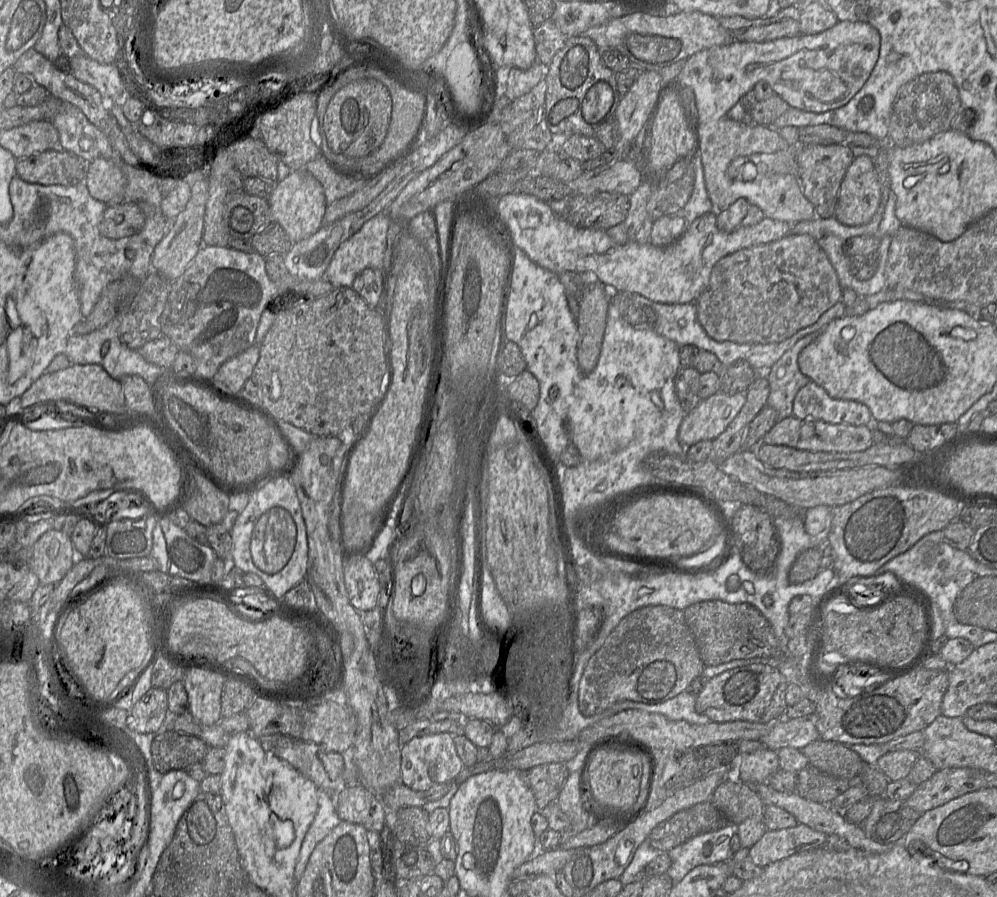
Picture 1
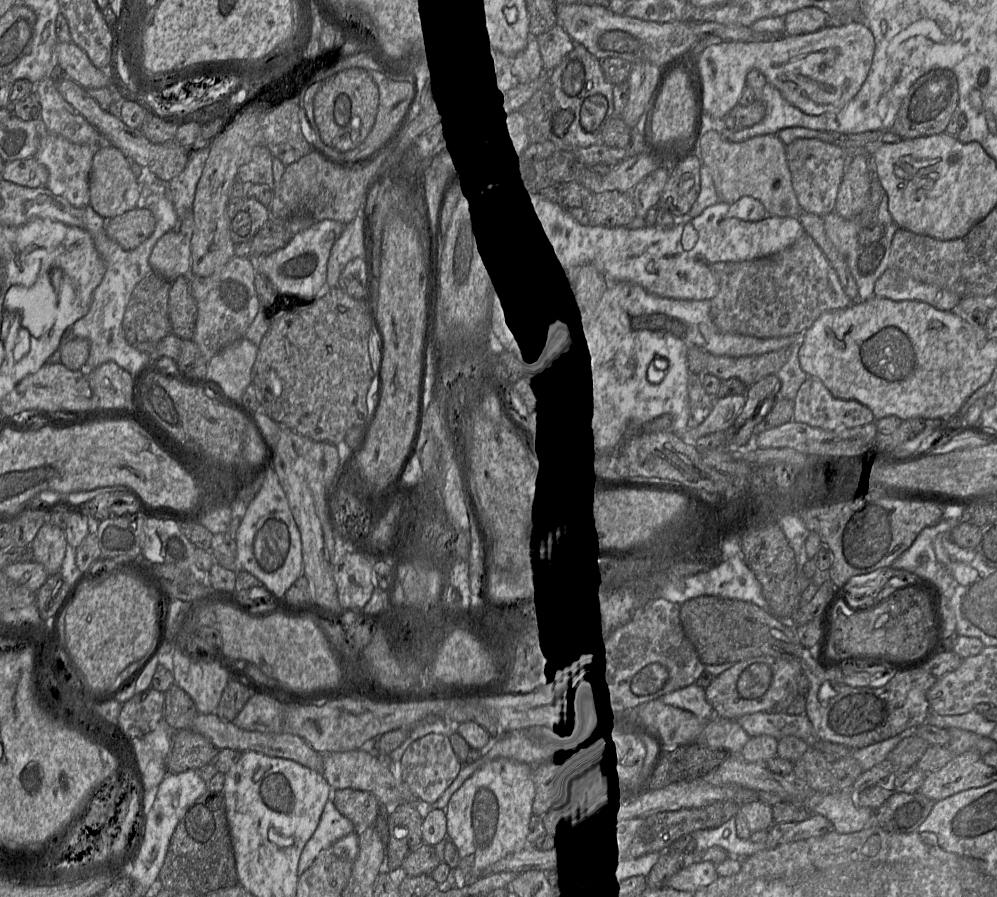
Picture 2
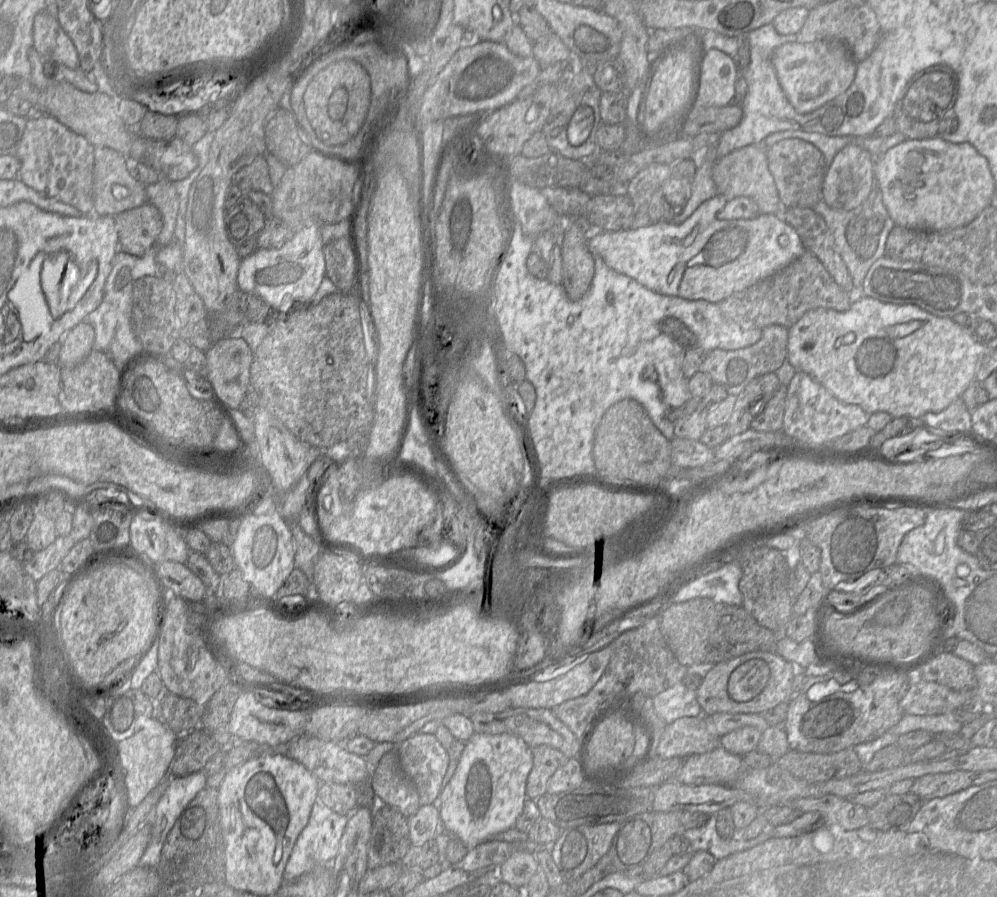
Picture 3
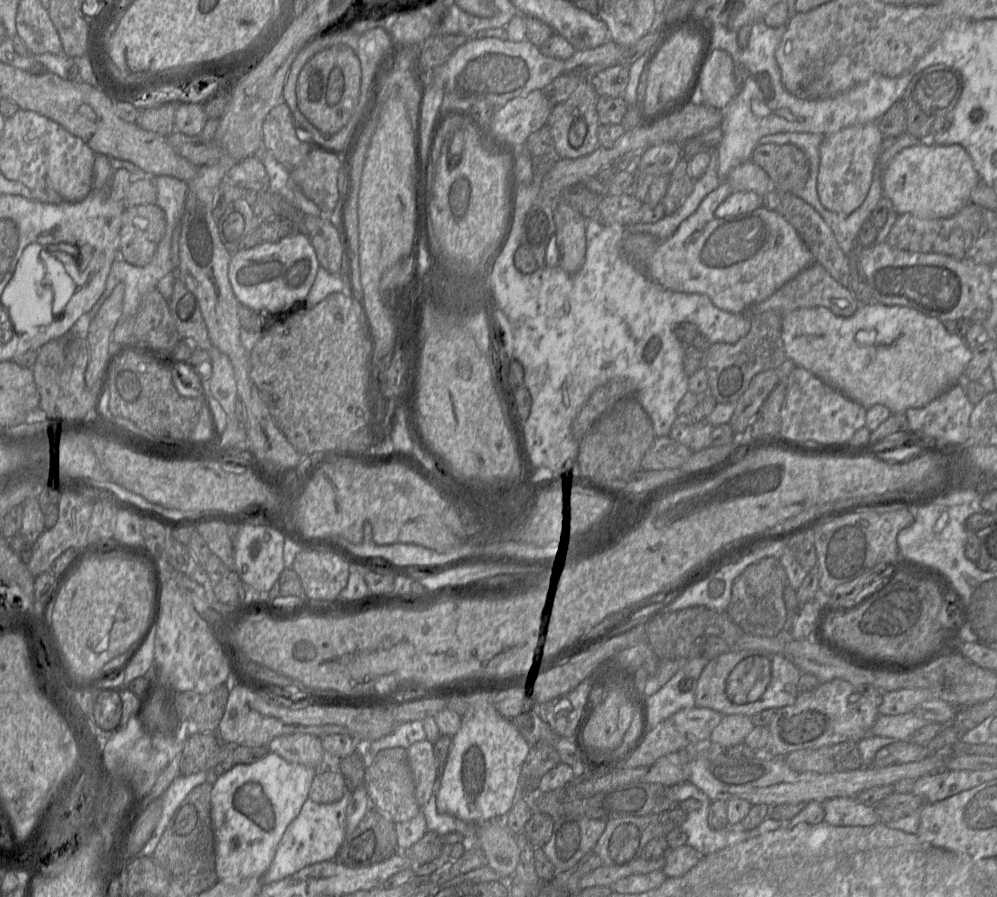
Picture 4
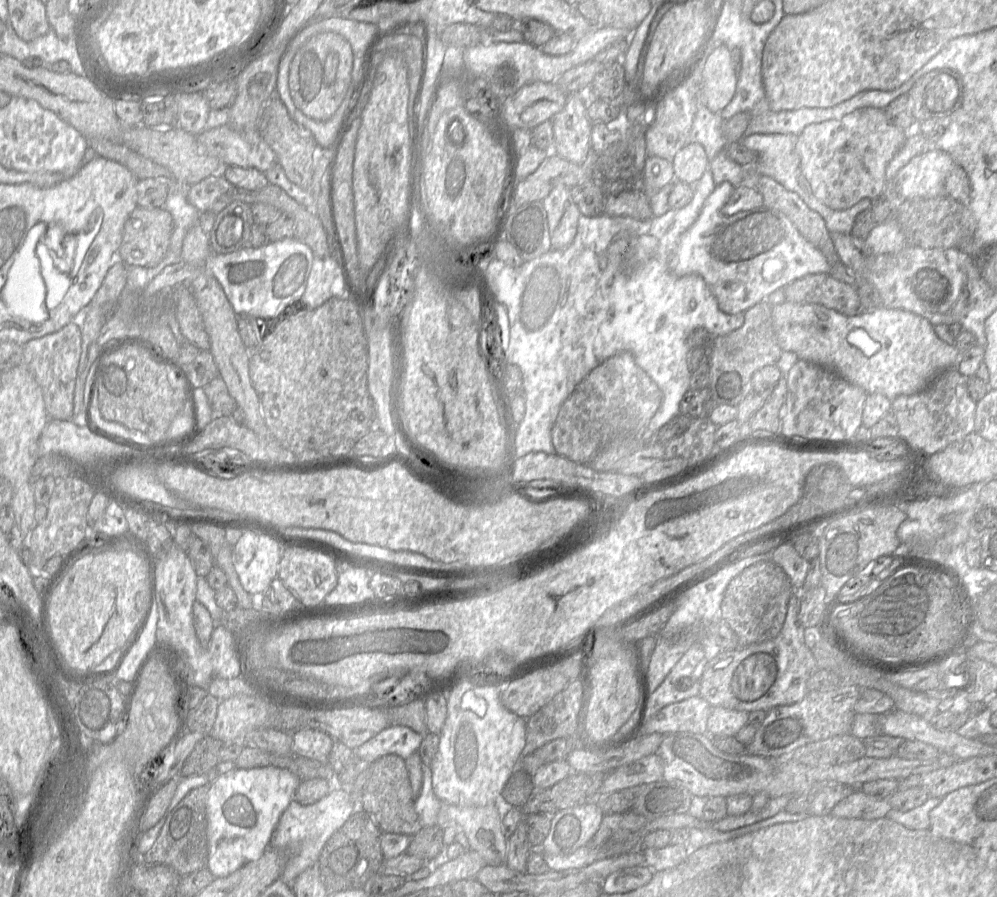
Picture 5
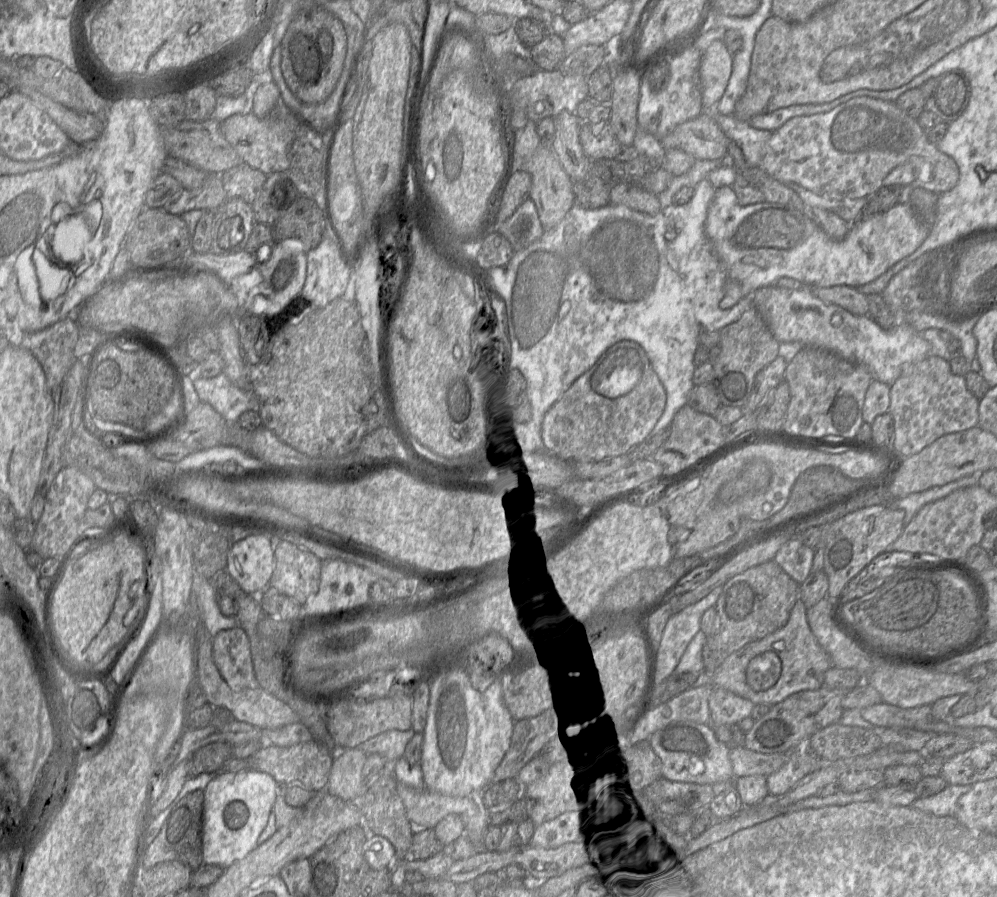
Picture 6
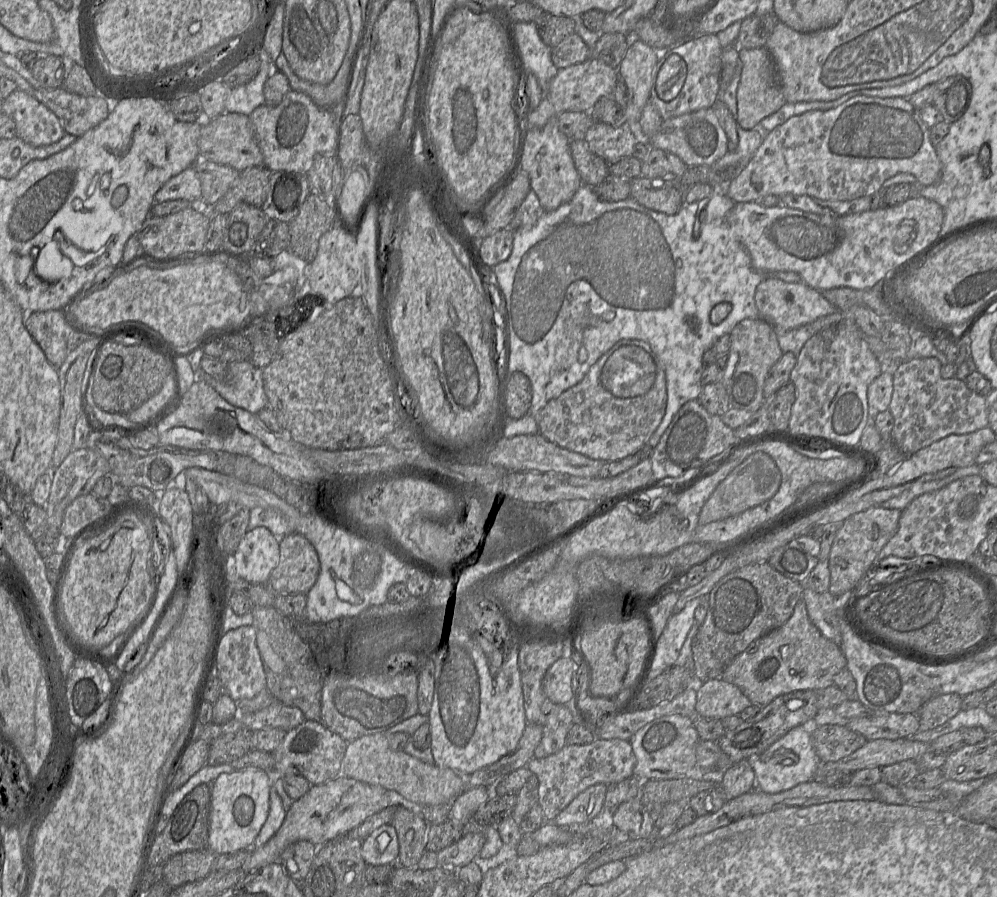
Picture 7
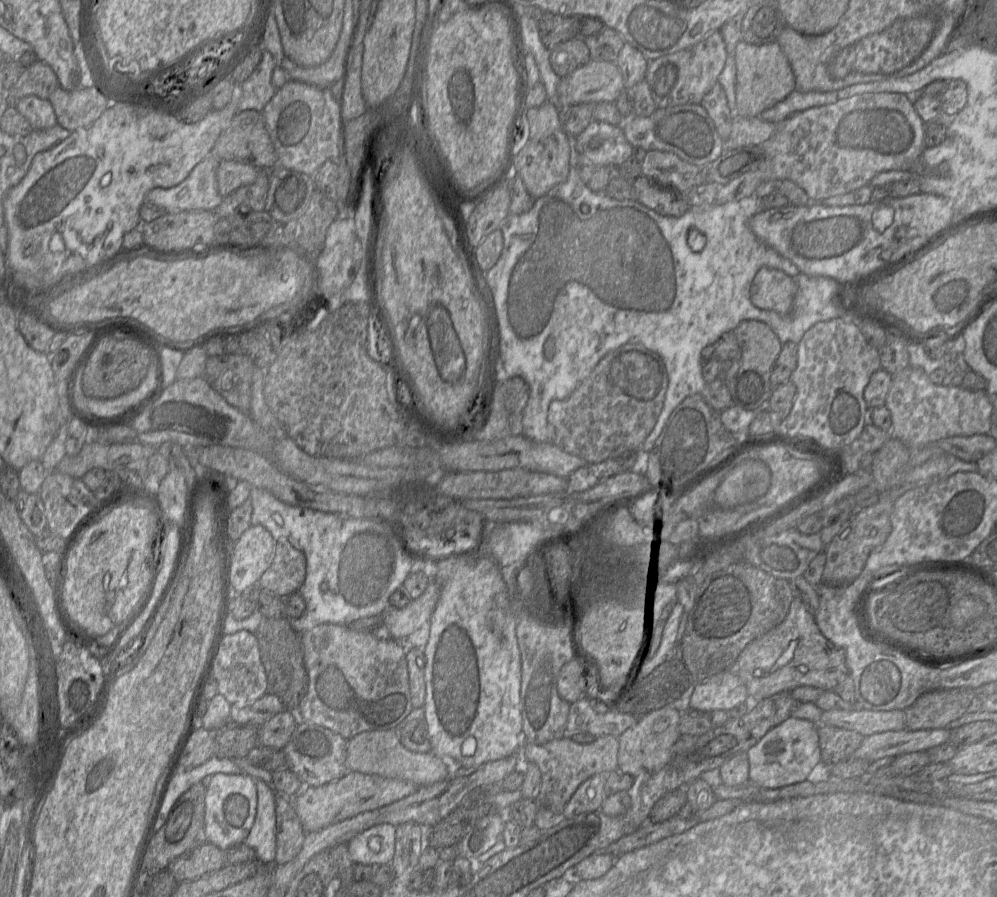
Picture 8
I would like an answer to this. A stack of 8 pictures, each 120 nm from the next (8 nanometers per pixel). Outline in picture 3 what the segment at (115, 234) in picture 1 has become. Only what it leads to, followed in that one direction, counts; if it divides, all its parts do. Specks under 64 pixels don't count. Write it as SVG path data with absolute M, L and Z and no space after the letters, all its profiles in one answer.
M151 203L125 210L114 216L119 250L142 257L155 243L162 230L162 217Z

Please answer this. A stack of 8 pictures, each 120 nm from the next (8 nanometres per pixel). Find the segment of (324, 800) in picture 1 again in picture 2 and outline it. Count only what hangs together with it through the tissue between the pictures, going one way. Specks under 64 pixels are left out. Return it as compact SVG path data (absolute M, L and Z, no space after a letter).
M328 799L319 824L301 853L298 875L300 876L312 865L321 850L329 848L333 843L354 831L353 823L341 815L333 801Z

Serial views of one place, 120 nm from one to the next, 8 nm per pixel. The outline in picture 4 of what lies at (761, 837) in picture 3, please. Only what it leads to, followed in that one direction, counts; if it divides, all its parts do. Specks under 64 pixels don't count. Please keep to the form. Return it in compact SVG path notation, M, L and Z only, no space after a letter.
M702 799L699 807L687 813L686 820L681 824L680 829L687 834L686 845L693 847L700 854L708 855L735 845L739 842L755 838L766 832L783 828L787 821L779 821L766 818L757 827L740 832L719 831L710 827L708 822L710 799Z

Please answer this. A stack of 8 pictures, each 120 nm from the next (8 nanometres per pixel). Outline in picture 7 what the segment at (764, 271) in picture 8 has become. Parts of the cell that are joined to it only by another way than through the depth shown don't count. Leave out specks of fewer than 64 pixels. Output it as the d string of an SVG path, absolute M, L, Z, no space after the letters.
M766 277L758 284L754 298L760 318L769 322L775 329L793 329L837 311L821 291L803 281L790 283L779 278Z

